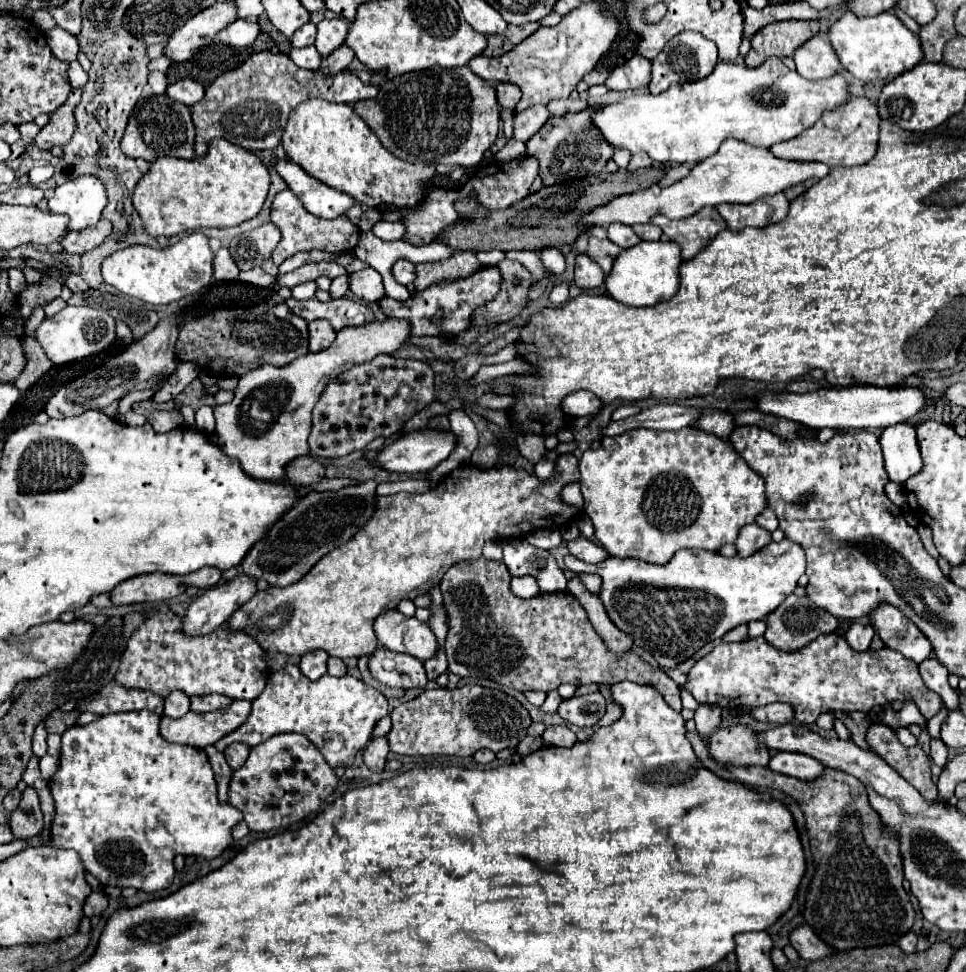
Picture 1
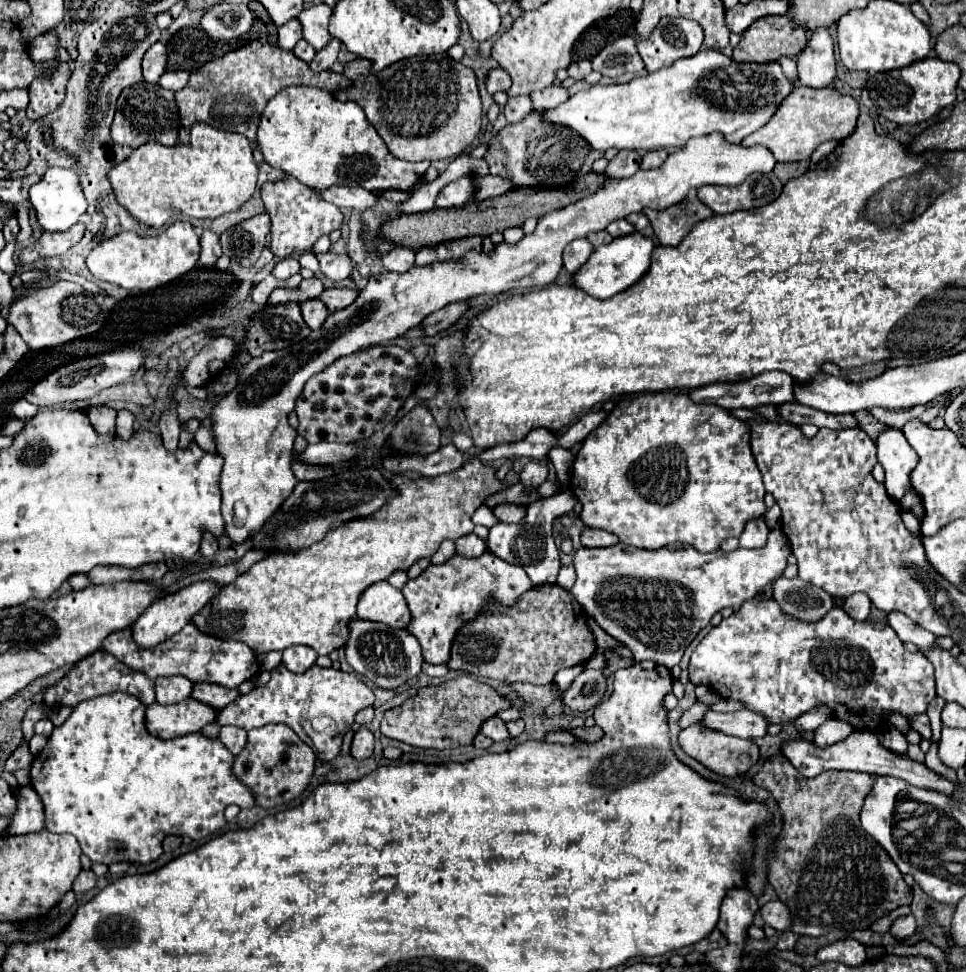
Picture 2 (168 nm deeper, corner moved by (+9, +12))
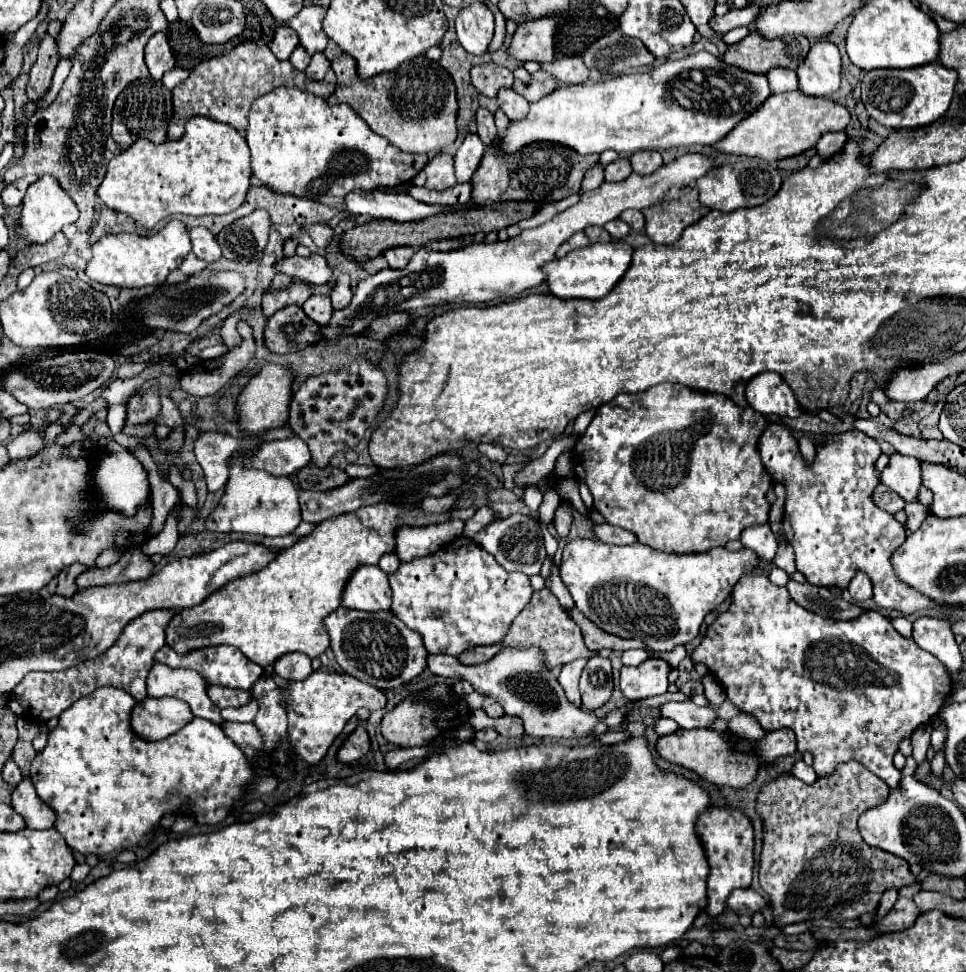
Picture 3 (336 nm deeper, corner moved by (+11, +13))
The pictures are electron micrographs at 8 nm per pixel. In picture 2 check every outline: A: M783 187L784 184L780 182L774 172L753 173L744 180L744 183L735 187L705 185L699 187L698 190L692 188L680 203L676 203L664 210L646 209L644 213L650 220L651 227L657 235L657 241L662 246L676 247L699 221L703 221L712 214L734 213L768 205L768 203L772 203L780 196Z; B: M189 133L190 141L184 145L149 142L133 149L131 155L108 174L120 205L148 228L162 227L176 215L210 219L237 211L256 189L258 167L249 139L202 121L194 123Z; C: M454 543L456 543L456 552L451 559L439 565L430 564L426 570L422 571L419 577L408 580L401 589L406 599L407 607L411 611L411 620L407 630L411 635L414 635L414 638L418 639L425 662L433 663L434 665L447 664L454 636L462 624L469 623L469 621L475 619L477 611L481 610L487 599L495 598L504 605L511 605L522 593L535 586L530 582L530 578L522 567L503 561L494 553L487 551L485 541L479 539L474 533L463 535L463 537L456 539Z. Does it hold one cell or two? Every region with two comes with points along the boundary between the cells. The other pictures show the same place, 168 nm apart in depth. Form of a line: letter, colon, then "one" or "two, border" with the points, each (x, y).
A: two, border (697, 190), (696, 195), (713, 213)
B: one
C: two, border (486, 549), (483, 554), (476, 558), (454, 556)

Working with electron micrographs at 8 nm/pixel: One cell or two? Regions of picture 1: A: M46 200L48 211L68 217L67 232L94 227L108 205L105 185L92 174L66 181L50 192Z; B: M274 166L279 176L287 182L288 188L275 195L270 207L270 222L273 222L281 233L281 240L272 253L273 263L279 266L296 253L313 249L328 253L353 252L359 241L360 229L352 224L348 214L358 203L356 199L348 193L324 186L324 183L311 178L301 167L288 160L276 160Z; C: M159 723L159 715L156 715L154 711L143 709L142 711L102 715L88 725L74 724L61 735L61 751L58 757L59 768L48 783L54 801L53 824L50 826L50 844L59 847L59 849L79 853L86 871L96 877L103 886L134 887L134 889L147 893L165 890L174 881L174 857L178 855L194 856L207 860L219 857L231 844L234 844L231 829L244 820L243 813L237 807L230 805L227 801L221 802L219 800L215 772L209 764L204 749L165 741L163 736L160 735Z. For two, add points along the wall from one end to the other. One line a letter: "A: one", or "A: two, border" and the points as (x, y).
A: one
B: two, border (288, 187), (303, 205), (316, 216), (323, 218), (334, 218), (341, 214), (347, 216)
C: one

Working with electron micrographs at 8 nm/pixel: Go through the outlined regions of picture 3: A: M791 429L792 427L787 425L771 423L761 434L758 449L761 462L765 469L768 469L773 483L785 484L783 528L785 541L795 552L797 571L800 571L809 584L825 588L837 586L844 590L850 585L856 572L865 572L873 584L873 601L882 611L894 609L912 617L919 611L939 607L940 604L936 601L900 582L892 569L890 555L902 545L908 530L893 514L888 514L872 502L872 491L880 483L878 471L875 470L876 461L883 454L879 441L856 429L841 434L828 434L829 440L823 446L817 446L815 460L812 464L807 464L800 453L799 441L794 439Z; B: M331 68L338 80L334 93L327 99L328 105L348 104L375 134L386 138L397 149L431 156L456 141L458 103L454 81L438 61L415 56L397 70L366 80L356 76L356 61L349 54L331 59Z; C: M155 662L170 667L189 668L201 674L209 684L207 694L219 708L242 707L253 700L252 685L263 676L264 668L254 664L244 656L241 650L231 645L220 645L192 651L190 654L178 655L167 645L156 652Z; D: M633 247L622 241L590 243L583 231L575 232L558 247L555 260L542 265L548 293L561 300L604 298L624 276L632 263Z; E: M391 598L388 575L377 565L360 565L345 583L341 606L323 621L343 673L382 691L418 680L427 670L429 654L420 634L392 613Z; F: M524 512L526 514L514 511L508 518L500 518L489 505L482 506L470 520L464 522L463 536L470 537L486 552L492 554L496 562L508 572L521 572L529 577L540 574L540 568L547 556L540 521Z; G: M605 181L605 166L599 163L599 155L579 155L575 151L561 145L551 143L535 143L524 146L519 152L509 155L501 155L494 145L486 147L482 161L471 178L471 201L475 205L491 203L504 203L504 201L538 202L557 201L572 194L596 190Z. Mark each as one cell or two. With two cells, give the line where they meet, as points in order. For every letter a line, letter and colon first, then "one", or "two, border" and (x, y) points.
A: one
B: one
C: two, border (209, 685), (218, 684), (250, 690)
D: two, border (590, 245), (568, 251), (557, 258)
E: two, border (341, 605), (366, 611), (375, 611), (377, 609), (390, 610)
F: two, border (498, 517), (482, 527), (473, 538)
G: two, border (598, 163), (583, 175), (580, 182), (581, 191)

